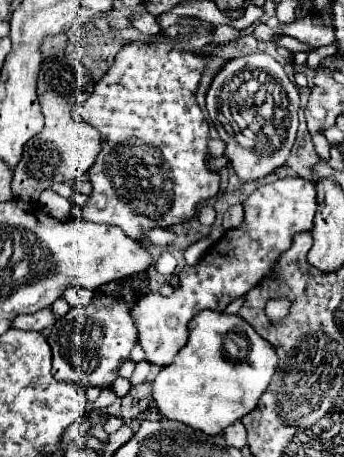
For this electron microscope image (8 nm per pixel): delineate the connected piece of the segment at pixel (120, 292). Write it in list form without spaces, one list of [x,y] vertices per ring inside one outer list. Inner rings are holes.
[[[131,279],[111,281],[95,291],[93,301],[87,307],[73,307],[65,317],[61,317],[47,335],[53,351],[53,375],[59,381],[73,381],[85,391],[89,387],[109,387],[139,339],[137,325],[131,317],[137,299],[139,291]]]

